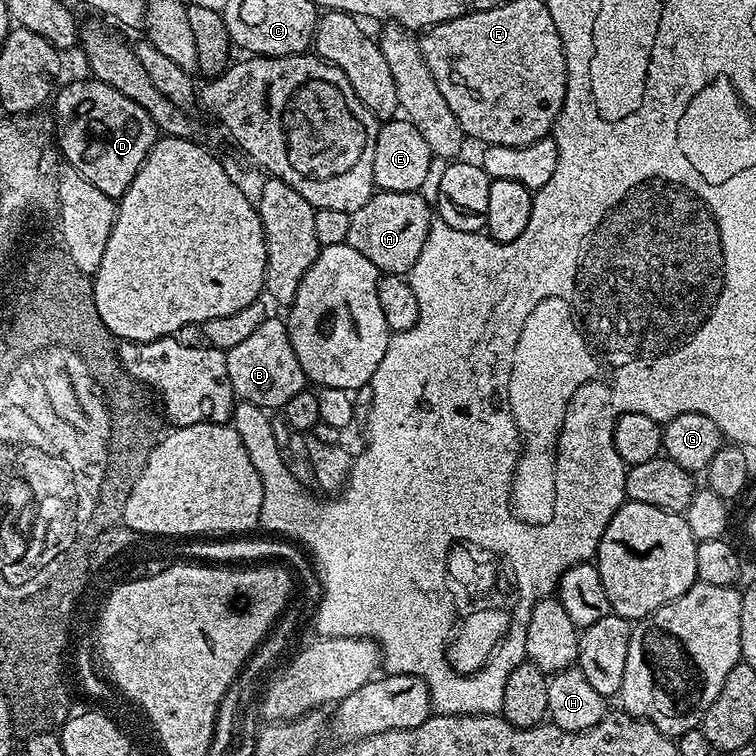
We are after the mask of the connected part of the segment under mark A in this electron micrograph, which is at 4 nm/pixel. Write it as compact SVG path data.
M377 191L358 211L350 215L348 245L363 254L382 274L404 276L412 271L434 223L434 208L420 192Z

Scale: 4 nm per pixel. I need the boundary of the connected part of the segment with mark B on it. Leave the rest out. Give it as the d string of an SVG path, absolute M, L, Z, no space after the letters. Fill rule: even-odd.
M269 318L266 322L262 322L262 326L258 326L258 330L254 330L254 334L250 334L239 346L231 348L226 354L226 370L230 374L230 386L236 391L237 397L243 403L253 404L265 410L283 409L284 404L290 402L290 398L294 398L294 394L303 392L306 388L304 371L294 354L294 346L290 346L288 325L283 319Z

